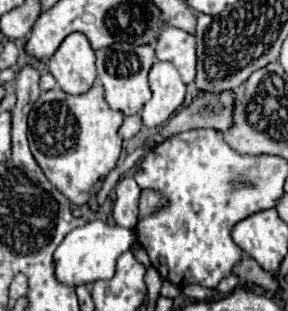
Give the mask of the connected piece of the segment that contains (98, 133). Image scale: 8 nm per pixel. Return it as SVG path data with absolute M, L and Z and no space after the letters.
M95 82L85 94L71 96L53 88L41 92L29 114L29 146L47 180L75 206L95 196L121 154L119 128L123 112L111 110L103 98L103 84Z

